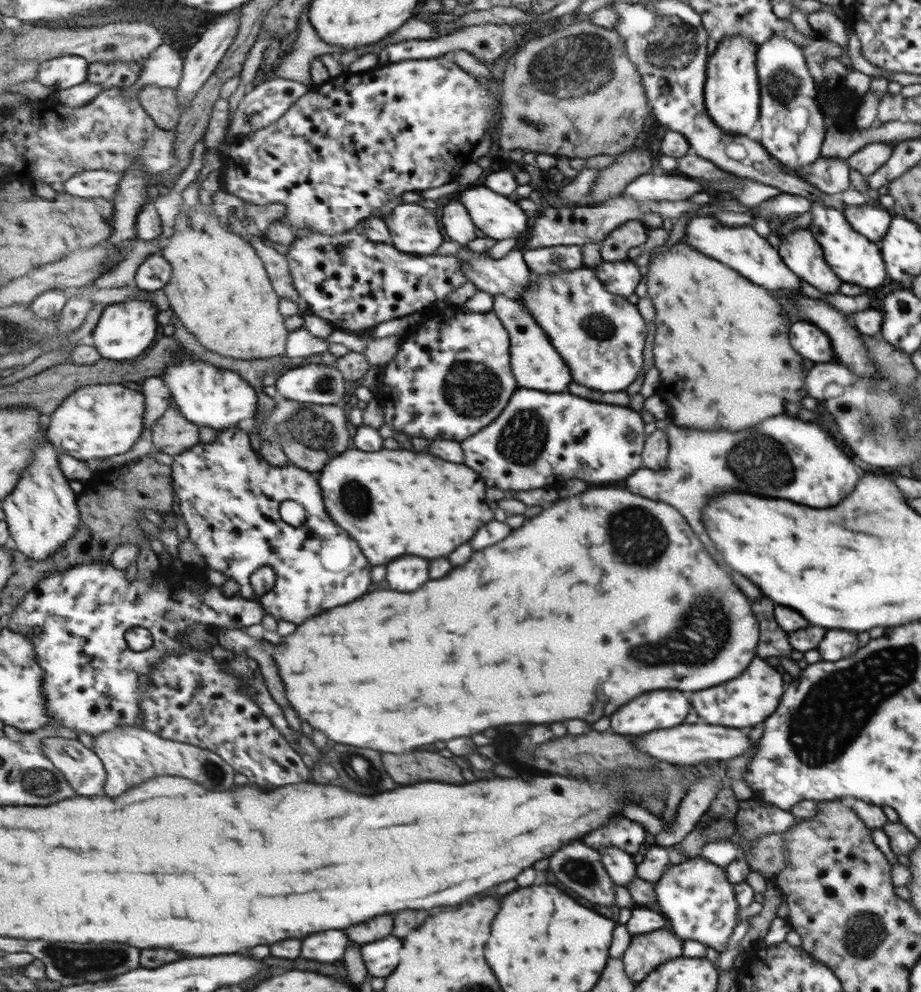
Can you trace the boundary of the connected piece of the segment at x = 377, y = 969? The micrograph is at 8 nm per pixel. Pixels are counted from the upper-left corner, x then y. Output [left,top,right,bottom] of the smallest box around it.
[363,936,403,976]

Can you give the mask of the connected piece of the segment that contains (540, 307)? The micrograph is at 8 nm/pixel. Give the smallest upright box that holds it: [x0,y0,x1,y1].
[519,267,645,392]

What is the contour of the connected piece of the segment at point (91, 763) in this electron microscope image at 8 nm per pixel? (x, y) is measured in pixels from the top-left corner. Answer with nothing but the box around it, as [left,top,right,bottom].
[43,738,108,796]

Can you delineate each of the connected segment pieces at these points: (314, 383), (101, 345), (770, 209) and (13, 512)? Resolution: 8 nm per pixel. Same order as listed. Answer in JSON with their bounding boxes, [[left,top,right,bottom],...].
[[275,364,347,405],[93,300,161,362],[750,192,810,224],[2,438,82,560]]

